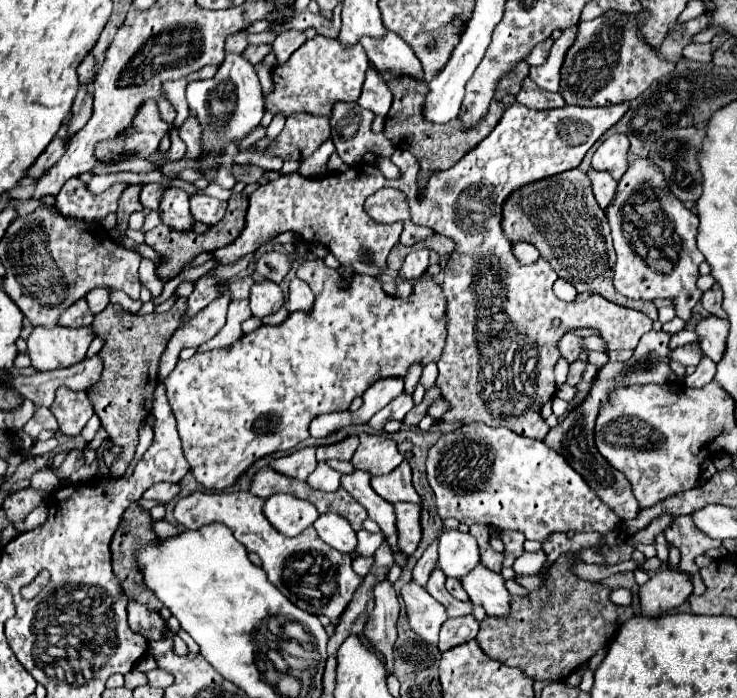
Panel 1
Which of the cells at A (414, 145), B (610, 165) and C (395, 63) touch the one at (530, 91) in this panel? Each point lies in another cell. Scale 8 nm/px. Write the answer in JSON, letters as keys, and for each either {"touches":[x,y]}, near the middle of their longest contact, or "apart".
{"A":{"touches":[521,84]},"B":"apart","C":"apart"}

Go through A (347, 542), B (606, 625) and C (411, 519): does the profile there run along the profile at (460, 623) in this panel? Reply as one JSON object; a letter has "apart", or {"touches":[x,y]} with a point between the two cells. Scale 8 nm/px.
{"A":"apart","B":{"touches":[478,630]},"C":"apart"}

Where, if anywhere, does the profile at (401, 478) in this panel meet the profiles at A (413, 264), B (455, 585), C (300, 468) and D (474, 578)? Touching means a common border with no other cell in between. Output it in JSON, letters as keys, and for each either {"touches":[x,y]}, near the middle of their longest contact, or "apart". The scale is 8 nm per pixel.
{"A":"apart","B":"apart","C":"apart","D":"apart"}

